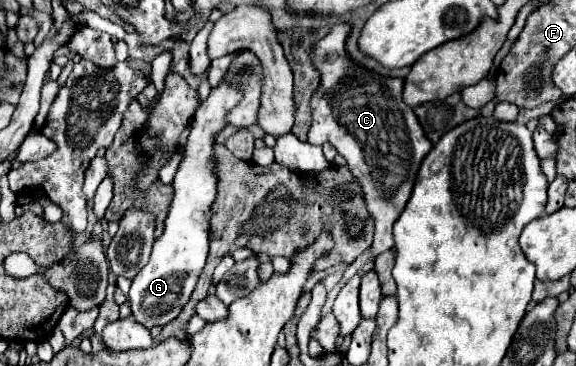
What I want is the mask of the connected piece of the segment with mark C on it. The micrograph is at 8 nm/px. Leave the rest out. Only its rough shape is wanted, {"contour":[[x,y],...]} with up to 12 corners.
{"contour":[[347,25],[313,49],[309,141],[347,159],[393,247],[433,145],[403,79],[355,67]]}

